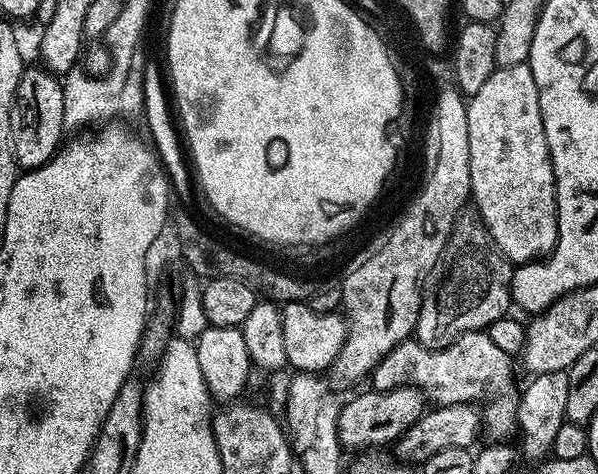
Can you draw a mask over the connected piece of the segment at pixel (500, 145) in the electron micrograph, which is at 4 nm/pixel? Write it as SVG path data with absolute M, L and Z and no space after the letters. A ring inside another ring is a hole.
M528 64L523 66L502 66L493 71L493 75L475 92L467 102L467 136L471 136L471 195L475 213L481 218L481 225L489 231L494 246L513 264L524 264L544 259L555 248L557 243L557 185L553 175L551 156L547 148L547 136L543 132L543 116L539 112L539 92L535 88L535 76L531 76Z

